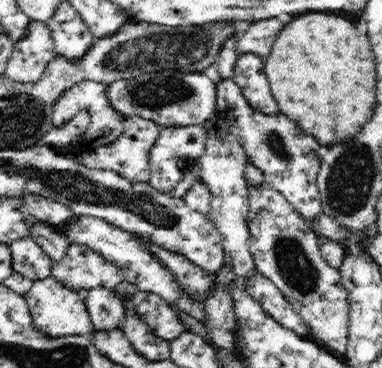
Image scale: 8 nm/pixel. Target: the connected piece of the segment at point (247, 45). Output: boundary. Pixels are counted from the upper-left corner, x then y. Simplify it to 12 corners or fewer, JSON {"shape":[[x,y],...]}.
{"shape":[[276,17],[254,21],[236,51],[266,58],[284,24]]}

